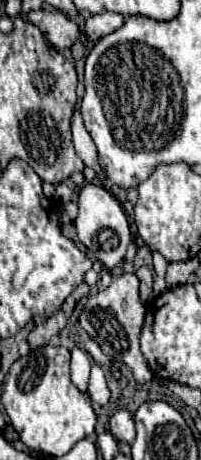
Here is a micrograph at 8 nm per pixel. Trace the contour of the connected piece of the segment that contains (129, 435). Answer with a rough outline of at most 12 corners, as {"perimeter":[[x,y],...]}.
{"perimeter":[[126,408],[110,418],[110,432],[116,440],[132,444],[132,414]]}

